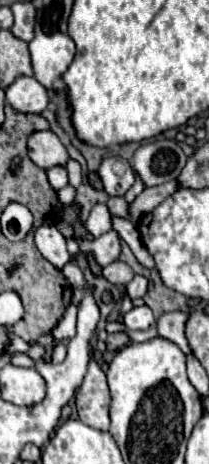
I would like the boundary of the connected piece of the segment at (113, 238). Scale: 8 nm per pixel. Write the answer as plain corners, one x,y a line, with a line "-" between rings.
115,229
107,231
105,235
97,237
91,241
91,251
97,259
97,263
101,267
117,261
117,257
121,255
121,239
119,239
119,233

